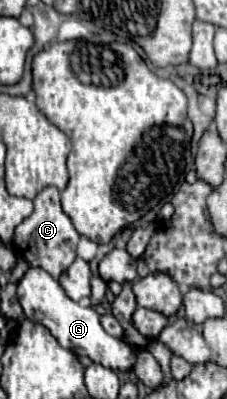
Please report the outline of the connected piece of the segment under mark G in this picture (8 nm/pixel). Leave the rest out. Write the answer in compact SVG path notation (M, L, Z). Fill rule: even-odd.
M30 268L26 272L26 276L18 282L18 298L24 308L24 316L32 322L46 326L56 336L62 348L74 352L76 356L88 356L92 362L98 362L112 370L122 370L122 372L132 370L138 350L128 342L106 334L106 330L100 324L98 312L90 306L82 308L78 302L70 300L64 294L62 286L42 268Z

